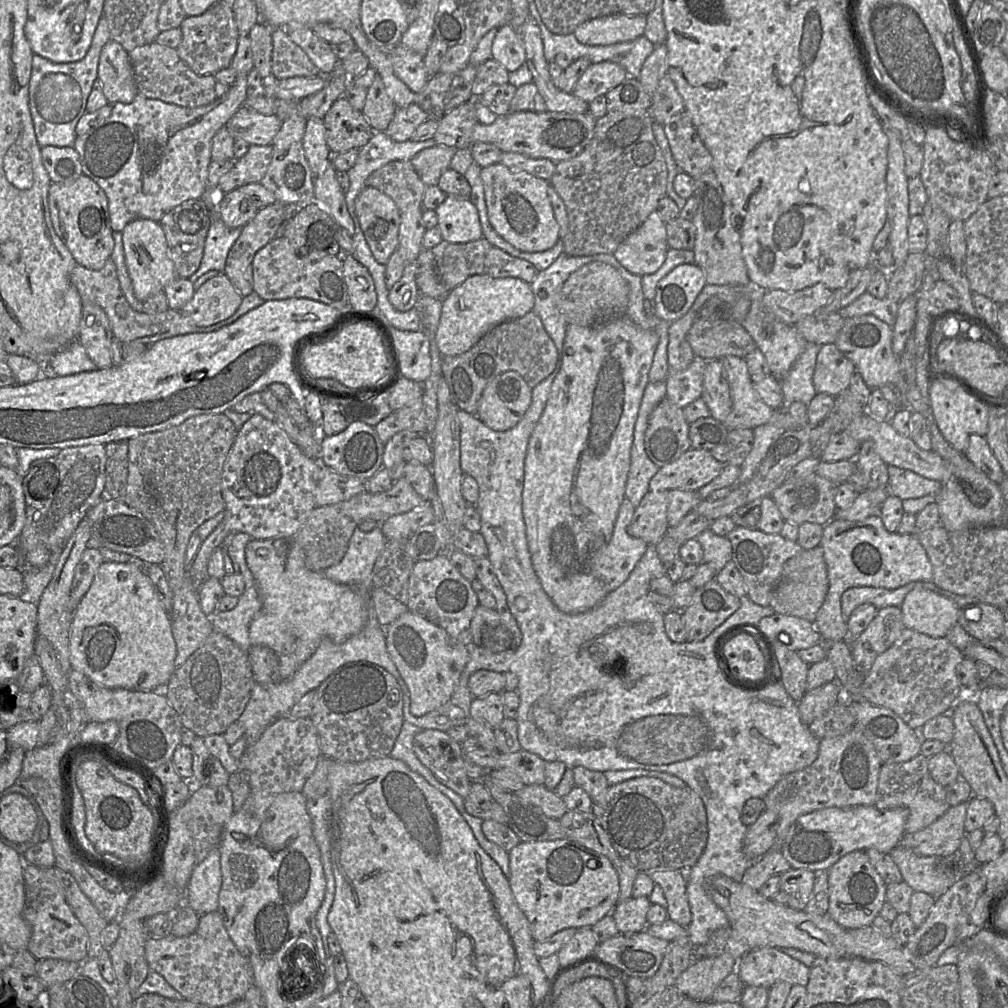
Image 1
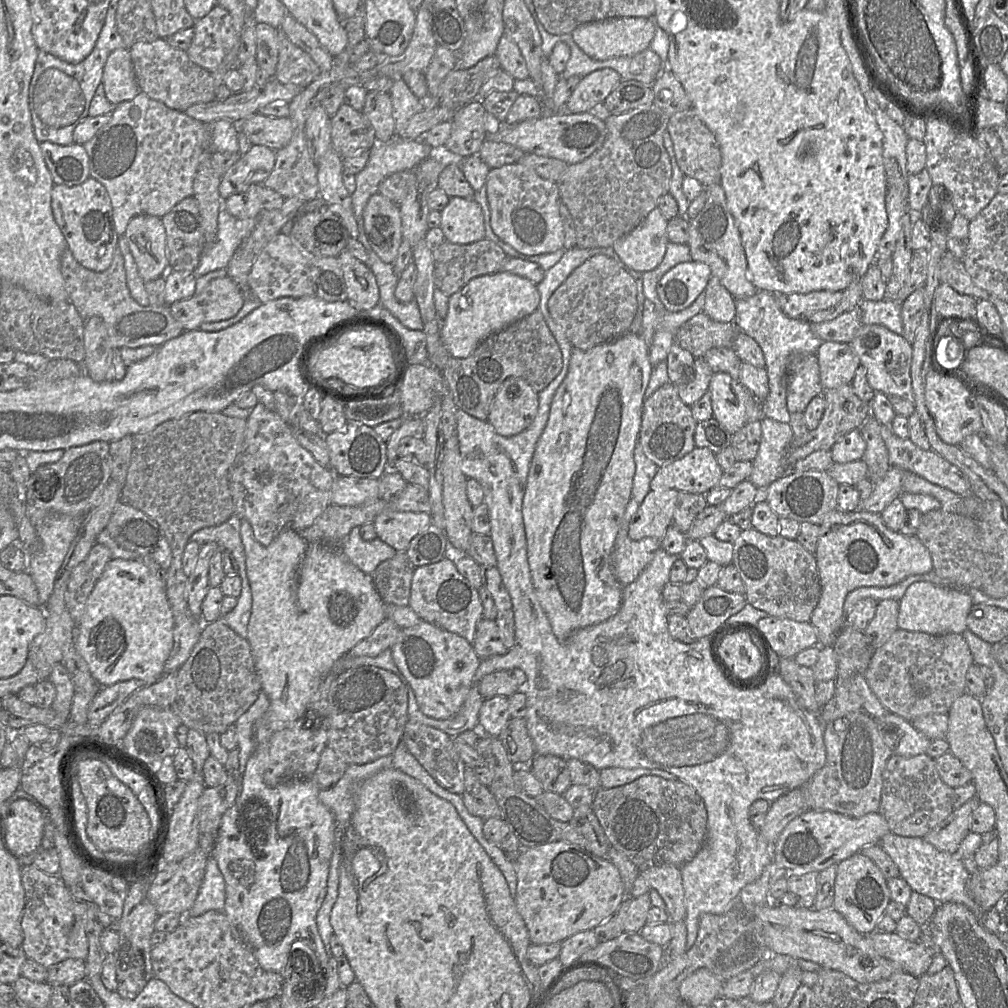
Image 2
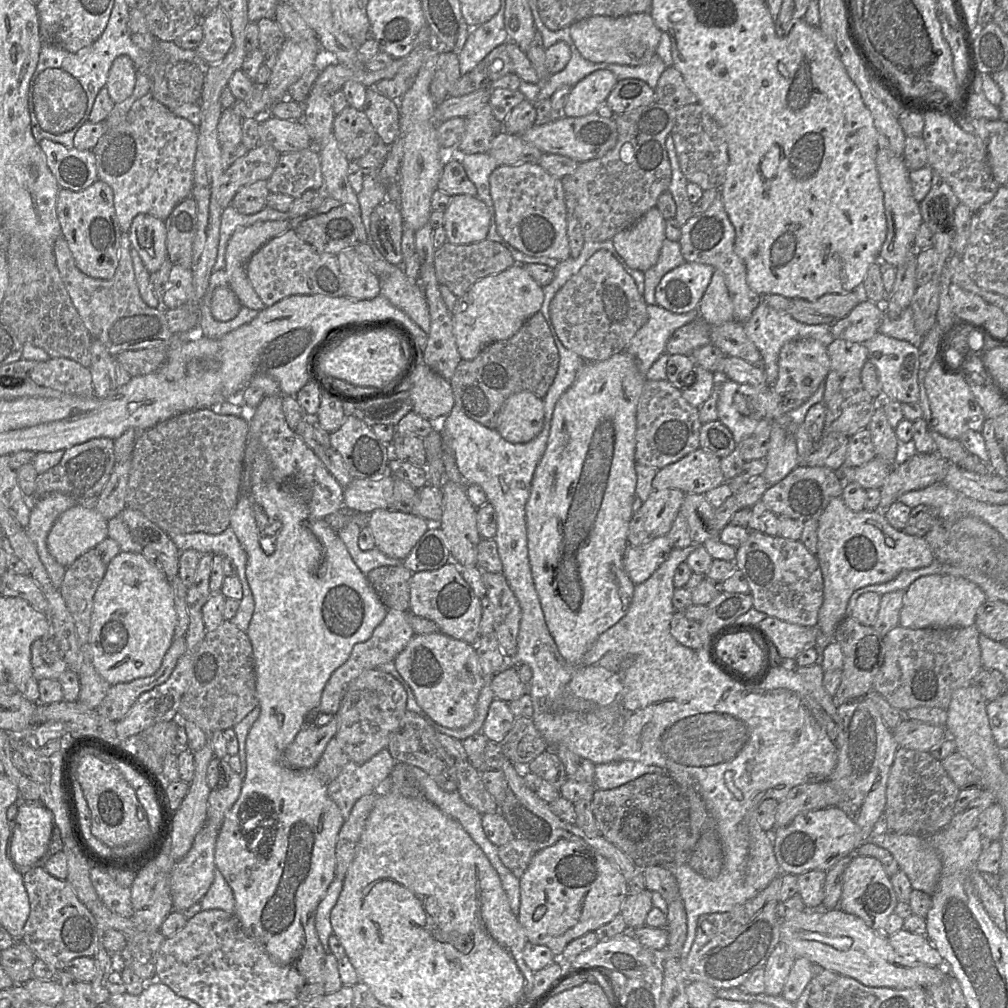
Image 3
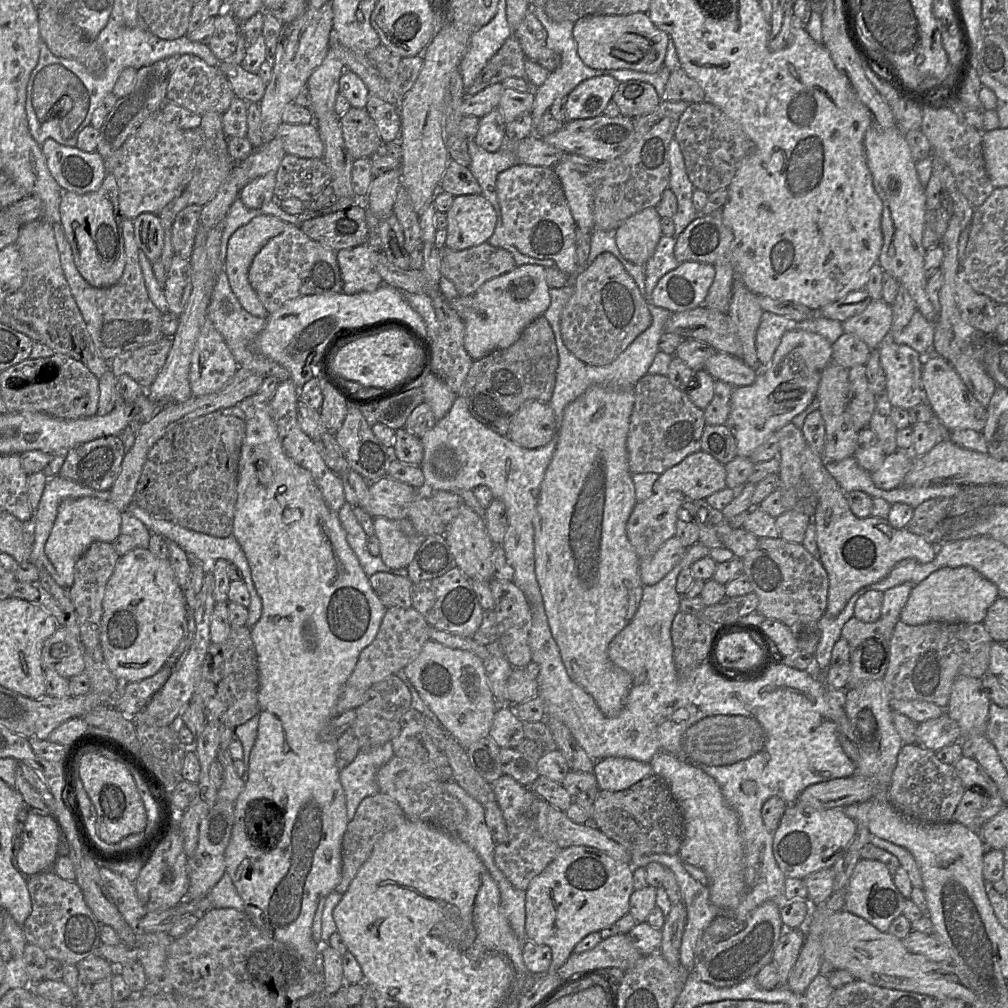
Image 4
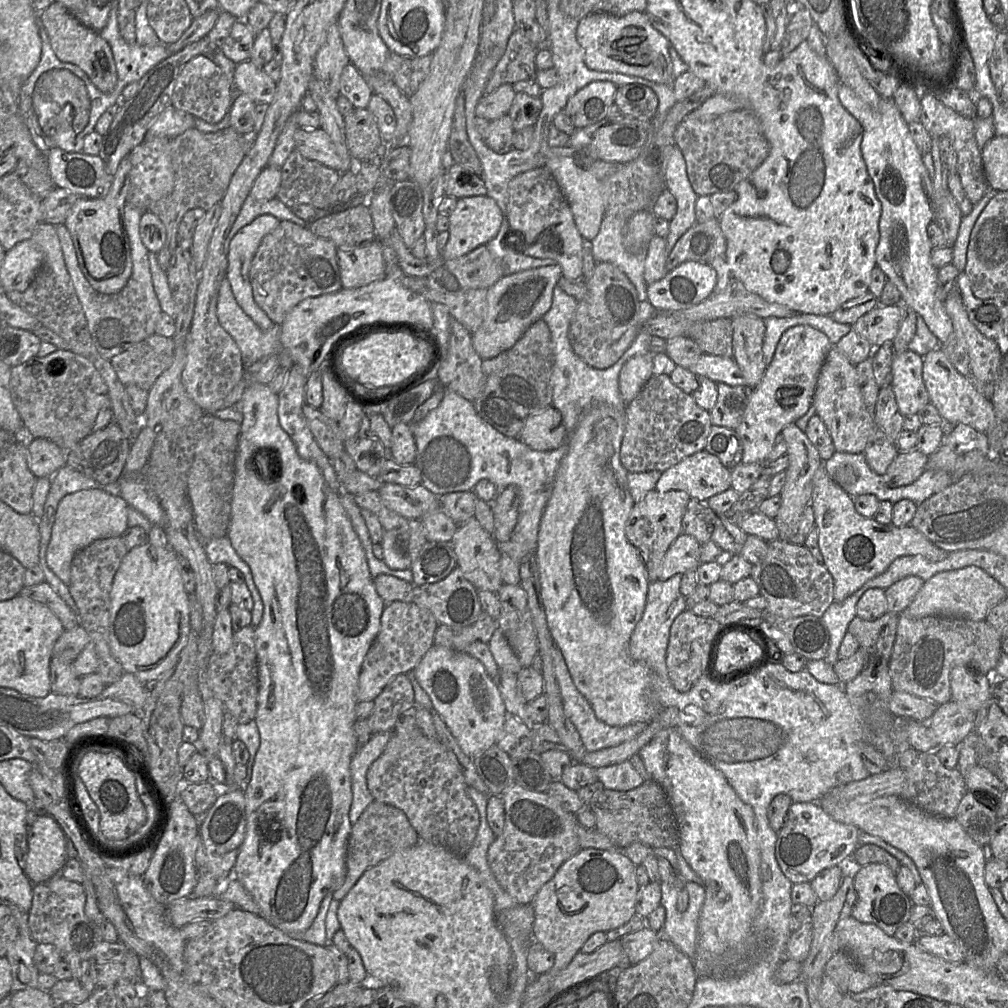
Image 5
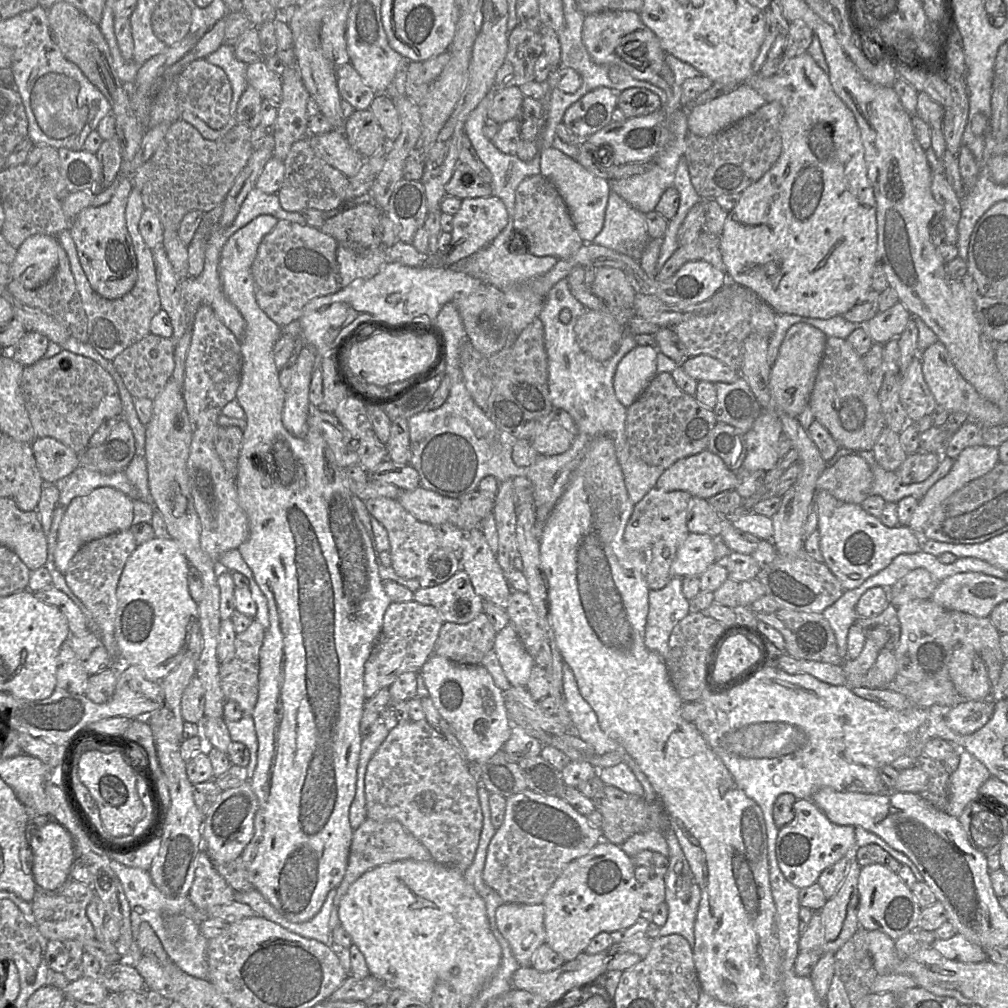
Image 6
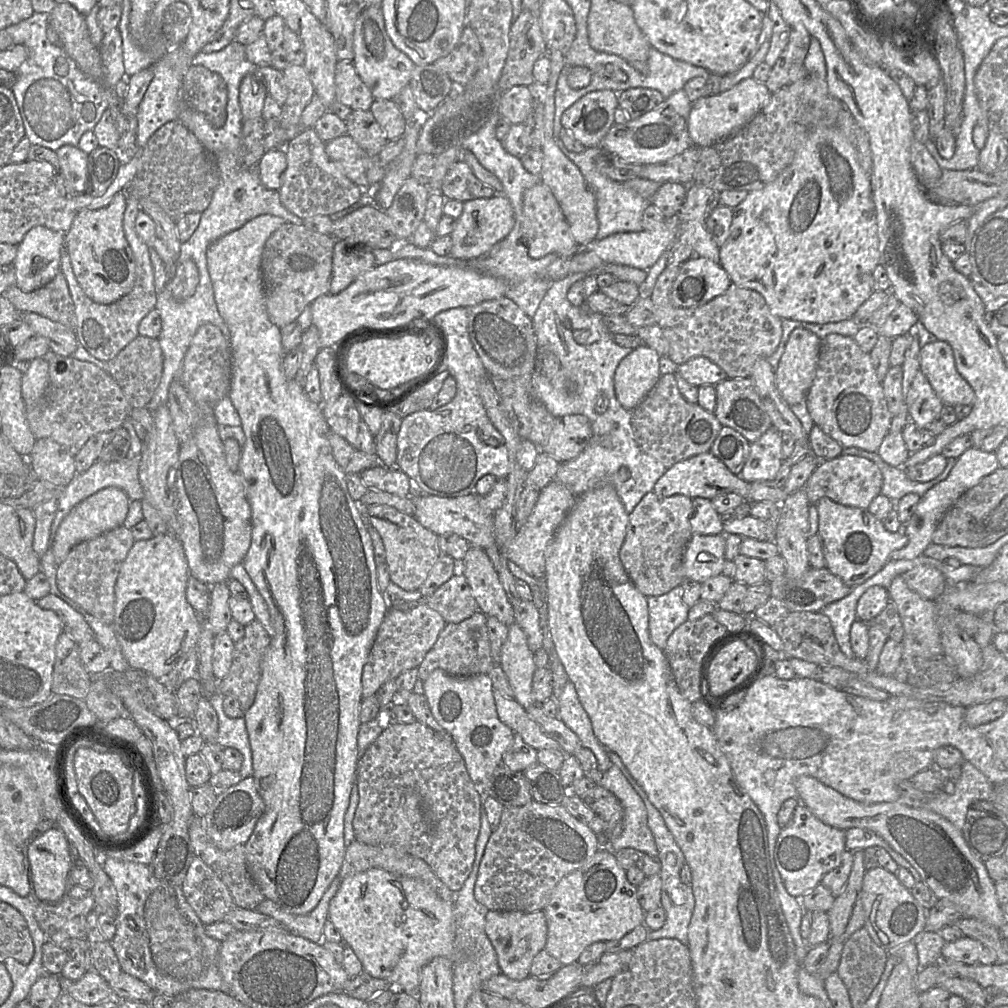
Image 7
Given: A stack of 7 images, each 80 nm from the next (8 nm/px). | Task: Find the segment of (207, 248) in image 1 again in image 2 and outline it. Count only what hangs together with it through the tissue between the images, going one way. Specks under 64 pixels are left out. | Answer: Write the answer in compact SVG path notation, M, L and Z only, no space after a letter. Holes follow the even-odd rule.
M222 206L218 215L218 231L213 243L204 244L200 262L193 272L197 279L209 272L226 269L233 253L252 232L257 218L238 219Z

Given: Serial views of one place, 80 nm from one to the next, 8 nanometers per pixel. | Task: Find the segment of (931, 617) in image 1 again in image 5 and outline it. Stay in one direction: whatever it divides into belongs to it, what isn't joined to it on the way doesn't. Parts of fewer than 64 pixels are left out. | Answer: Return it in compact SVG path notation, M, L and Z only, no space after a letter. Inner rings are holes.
M969 566L935 574L924 583L904 612L915 619L942 616L983 621L988 612L1006 597L1005 588L997 580L979 567Z

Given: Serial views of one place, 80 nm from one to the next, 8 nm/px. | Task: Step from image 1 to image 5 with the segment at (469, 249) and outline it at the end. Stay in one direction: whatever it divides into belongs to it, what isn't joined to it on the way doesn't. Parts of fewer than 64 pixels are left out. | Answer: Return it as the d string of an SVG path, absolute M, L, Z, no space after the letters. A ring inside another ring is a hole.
M486 245L459 258L445 261L443 268L456 278L463 289L488 289L504 276L502 263Z

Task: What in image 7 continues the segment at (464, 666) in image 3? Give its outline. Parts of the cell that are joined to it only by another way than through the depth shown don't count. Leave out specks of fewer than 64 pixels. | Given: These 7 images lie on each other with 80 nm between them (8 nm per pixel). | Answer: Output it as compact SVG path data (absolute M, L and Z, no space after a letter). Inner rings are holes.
M436 669L424 681L424 695L427 697L433 716L449 734L457 750L463 757L470 778L481 795L482 804L487 797L485 794L487 781L495 769L503 763L504 754L513 744L515 735L498 717L491 678L488 674L459 678L449 675L441 669Z

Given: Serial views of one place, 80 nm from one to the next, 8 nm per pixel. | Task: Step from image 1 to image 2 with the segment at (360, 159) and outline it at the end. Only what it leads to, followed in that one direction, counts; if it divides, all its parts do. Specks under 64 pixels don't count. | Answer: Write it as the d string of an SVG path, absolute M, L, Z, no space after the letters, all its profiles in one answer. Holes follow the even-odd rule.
M393 137L393 139L385 143L377 142L370 149L367 165L361 172L355 175L356 189L351 194L354 217L358 221L358 234L365 233L363 211L370 197L378 193L379 184L386 177L396 172L413 170L430 156L432 149L433 147L420 140L408 140L398 137Z

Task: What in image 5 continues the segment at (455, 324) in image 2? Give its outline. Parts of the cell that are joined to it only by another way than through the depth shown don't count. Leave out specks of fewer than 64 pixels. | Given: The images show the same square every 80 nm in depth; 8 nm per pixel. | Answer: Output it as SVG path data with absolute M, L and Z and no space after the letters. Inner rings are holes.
M555 263L504 275L489 287L486 297L486 315L480 327L471 335L476 353L482 359L489 359L510 349L530 325L541 319L549 310L553 288L561 276L562 269Z

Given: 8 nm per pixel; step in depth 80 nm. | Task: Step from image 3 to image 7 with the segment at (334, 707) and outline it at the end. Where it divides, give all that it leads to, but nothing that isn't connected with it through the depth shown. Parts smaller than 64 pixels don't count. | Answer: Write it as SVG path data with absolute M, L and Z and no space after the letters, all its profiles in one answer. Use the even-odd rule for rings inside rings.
M419 604L409 611L389 608L363 669L363 698L376 695L383 684L405 670L418 668L446 625L441 614L427 604Z

